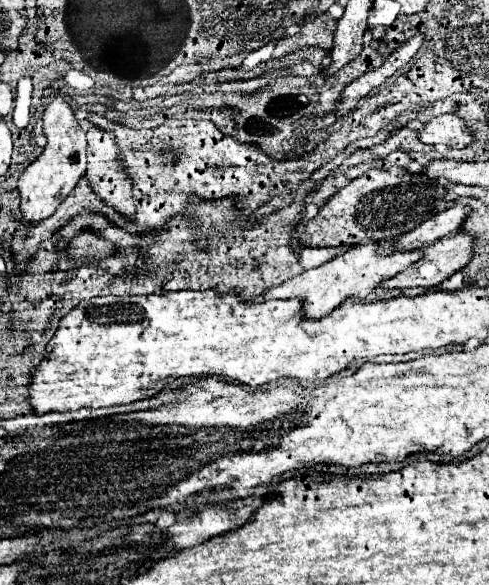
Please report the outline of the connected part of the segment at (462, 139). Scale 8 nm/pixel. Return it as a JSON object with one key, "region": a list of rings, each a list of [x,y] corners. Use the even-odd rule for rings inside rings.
{"region":[[[443,114],[427,122],[425,128],[419,130],[419,138],[423,144],[445,144],[449,148],[465,148],[473,142],[473,134],[467,122],[463,122],[463,118],[455,114]]]}

